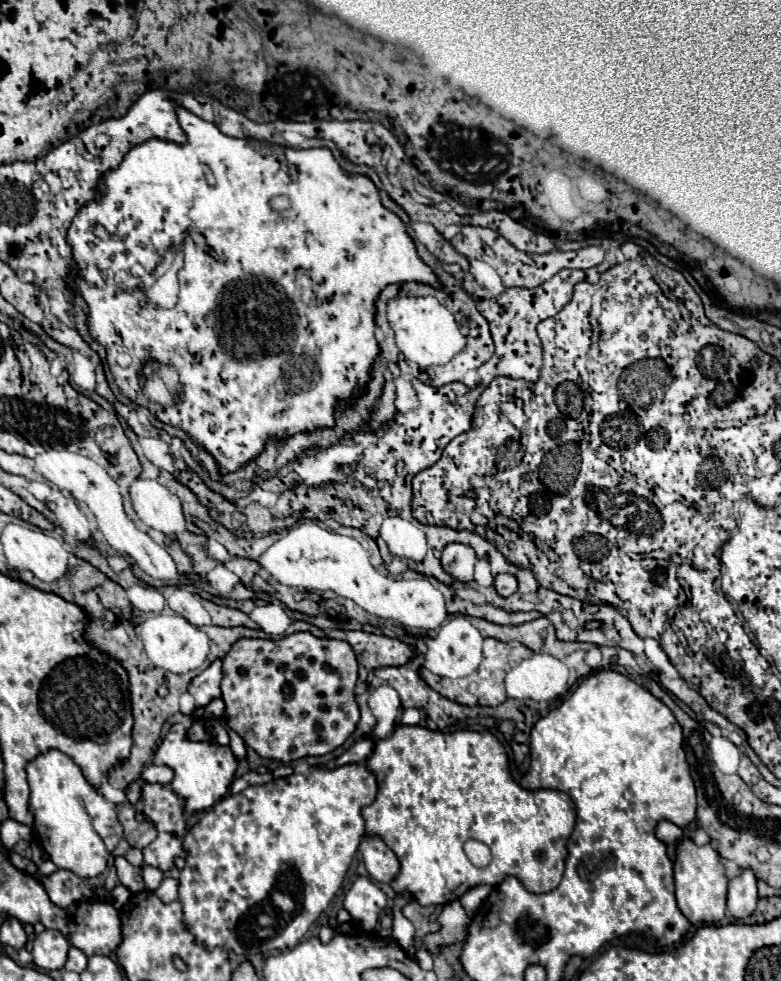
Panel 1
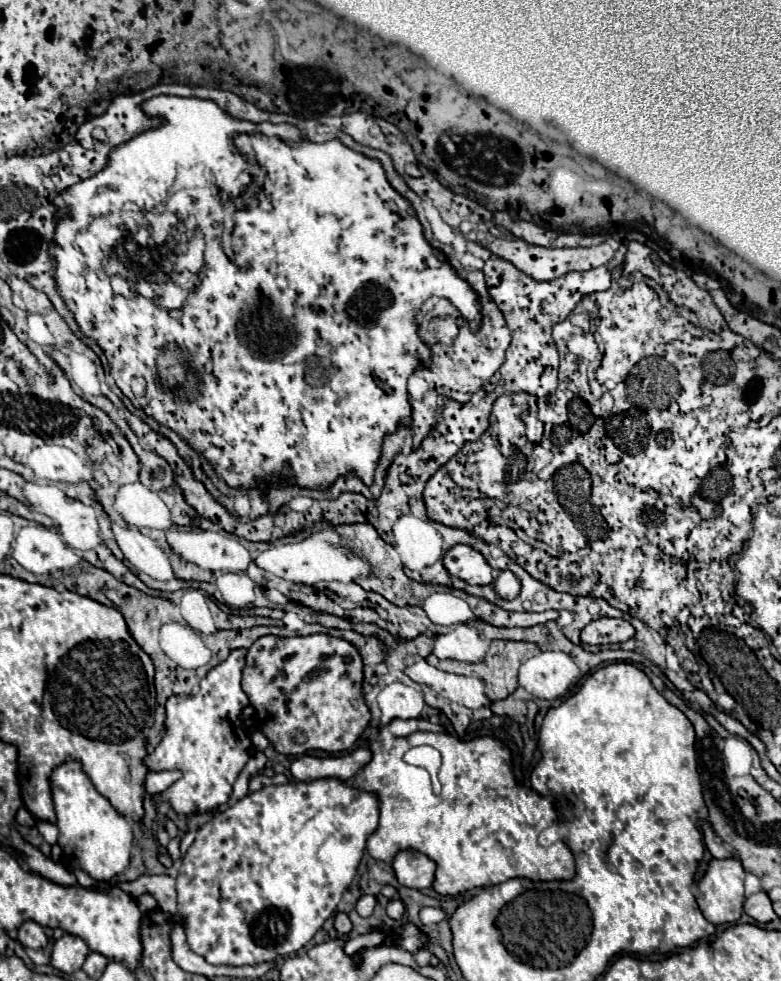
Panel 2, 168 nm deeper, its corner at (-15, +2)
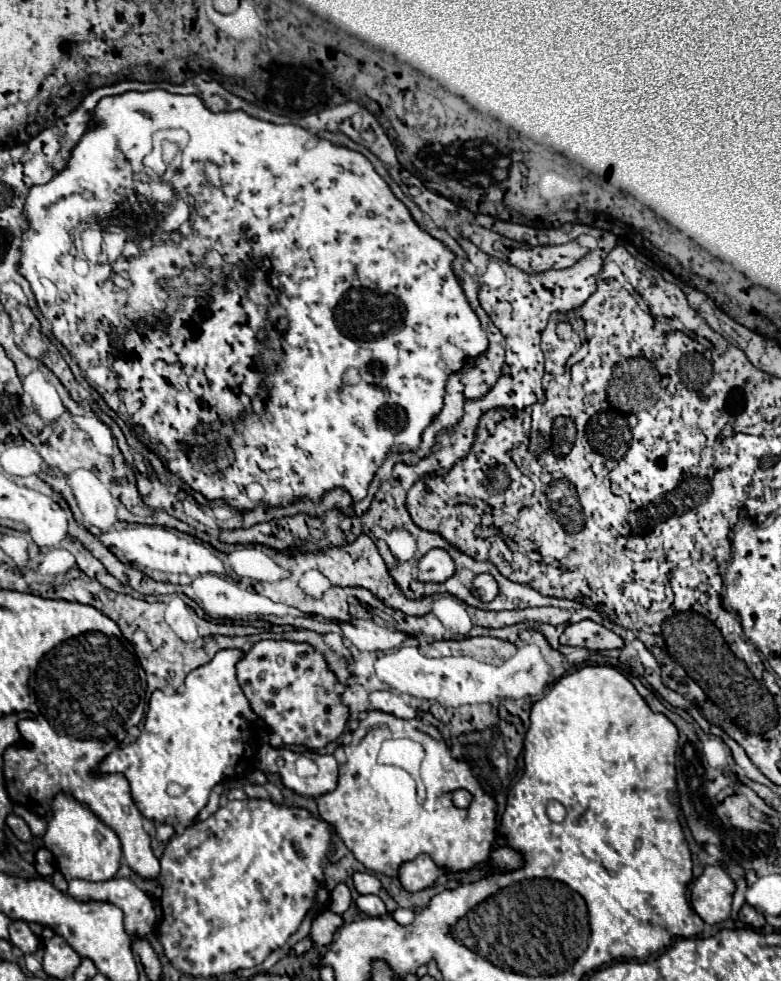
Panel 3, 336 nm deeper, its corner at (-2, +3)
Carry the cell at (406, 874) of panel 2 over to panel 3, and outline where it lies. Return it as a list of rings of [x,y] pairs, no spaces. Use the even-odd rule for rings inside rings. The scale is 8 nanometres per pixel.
[[[418,855],[416,859],[400,867],[400,881],[406,891],[422,891],[430,887],[444,873],[428,855]]]

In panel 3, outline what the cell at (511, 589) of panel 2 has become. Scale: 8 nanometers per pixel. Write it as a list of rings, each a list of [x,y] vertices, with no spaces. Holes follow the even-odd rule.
[[[484,573],[484,575],[476,575],[476,579],[472,581],[472,589],[470,591],[480,601],[492,601],[498,595],[498,585],[496,585],[492,575]]]

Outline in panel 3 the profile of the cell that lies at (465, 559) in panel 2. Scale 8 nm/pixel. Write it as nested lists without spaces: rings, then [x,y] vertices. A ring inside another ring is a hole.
[[[432,549],[418,561],[418,581],[422,583],[442,583],[450,575],[454,575],[454,561],[442,549]]]

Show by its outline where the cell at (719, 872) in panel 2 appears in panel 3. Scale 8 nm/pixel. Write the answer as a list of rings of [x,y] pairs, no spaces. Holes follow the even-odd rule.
[[[708,865],[694,881],[692,907],[710,925],[726,921],[730,917],[734,891],[736,885],[732,877],[722,867]]]

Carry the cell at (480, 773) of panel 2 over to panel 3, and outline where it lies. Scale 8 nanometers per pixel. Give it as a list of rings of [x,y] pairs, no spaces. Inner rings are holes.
[[[368,711],[366,715],[368,717],[362,719],[360,727],[352,733],[350,745],[344,747],[346,763],[340,765],[338,787],[318,799],[320,817],[334,827],[336,835],[366,869],[396,877],[400,865],[420,853],[428,853],[436,865],[448,871],[472,869],[474,865],[486,861],[502,871],[512,871],[522,865],[522,857],[506,847],[498,837],[496,803],[484,793],[466,761],[450,757],[450,751],[442,739],[434,739],[416,729],[410,719],[390,717],[382,711]],[[398,737],[418,741],[426,751],[428,799],[422,805],[416,803],[414,779],[408,773],[376,763],[380,743]],[[456,789],[472,793],[468,809],[454,807],[452,793]]]

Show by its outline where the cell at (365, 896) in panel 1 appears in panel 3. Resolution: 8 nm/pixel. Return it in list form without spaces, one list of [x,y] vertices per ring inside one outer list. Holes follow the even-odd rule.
[[[356,871],[352,875],[352,879],[354,879],[354,889],[358,893],[374,893],[376,895],[380,891],[380,881],[372,873],[360,873],[360,871]]]

